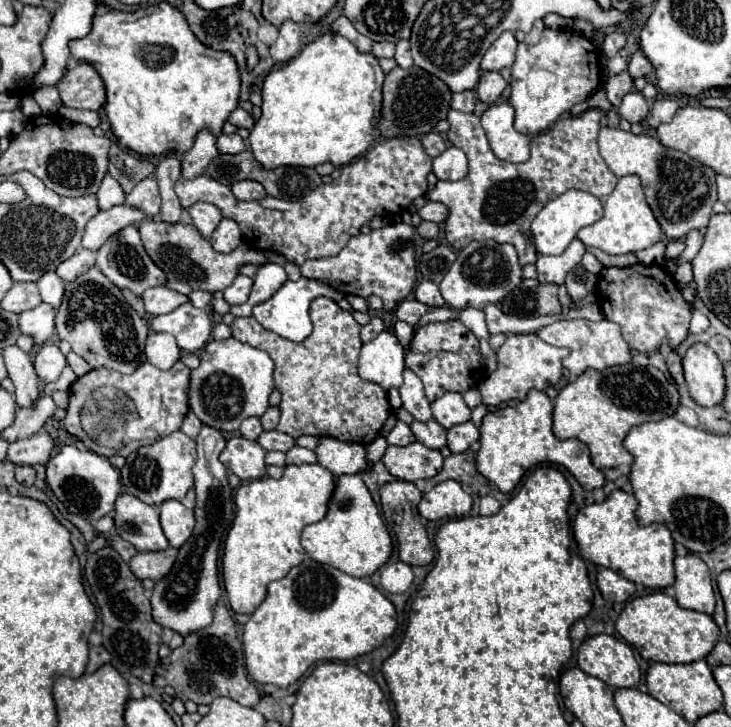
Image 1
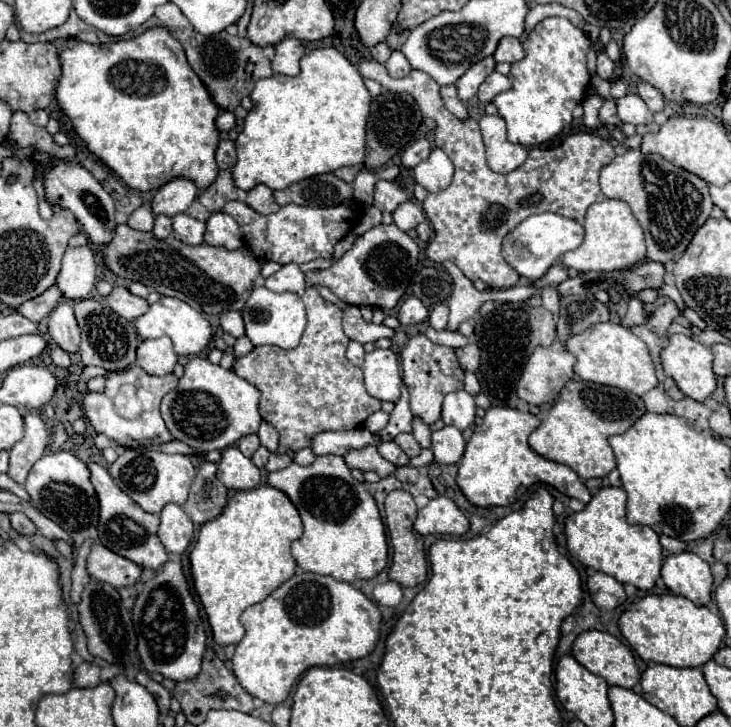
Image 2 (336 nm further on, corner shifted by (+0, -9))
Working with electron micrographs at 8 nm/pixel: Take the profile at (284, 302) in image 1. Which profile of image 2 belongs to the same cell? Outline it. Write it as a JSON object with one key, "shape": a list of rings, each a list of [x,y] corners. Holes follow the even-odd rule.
{"shape":[[[254,287],[242,309],[246,335],[252,345],[276,345],[282,349],[294,349],[300,343],[300,337],[306,329],[306,309],[302,299],[296,293],[276,293],[266,287]]]}

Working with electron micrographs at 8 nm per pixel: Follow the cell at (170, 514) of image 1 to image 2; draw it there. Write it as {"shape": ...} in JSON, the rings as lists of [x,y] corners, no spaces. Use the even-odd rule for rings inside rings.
{"shape":[[[166,505],[160,513],[158,537],[168,553],[180,555],[188,549],[194,535],[192,519],[182,511],[180,505]]]}

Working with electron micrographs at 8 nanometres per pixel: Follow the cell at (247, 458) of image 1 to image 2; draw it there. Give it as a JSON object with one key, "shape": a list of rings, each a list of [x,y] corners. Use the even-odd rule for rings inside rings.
{"shape":[[[232,445],[222,451],[218,479],[232,491],[254,489],[260,483],[260,469],[246,455],[242,455],[236,445]]]}

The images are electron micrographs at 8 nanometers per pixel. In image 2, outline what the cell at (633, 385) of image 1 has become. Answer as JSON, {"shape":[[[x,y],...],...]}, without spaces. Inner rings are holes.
{"shape":[[[568,381],[548,411],[548,417],[530,435],[530,445],[538,455],[572,467],[584,481],[590,477],[606,477],[616,467],[608,437],[628,431],[644,413],[646,405],[634,393],[588,381]]]}

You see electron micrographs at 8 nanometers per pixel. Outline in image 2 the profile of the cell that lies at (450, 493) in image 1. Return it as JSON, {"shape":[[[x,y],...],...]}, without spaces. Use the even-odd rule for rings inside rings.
{"shape":[[[436,497],[418,511],[414,529],[420,535],[464,535],[470,523],[450,497]]]}

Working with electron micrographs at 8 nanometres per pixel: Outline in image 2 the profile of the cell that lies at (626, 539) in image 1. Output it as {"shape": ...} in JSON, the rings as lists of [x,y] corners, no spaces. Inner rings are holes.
{"shape":[[[602,487],[592,501],[586,505],[584,511],[574,513],[566,519],[566,541],[568,541],[568,551],[570,555],[580,561],[586,567],[592,567],[596,571],[602,571],[610,577],[616,577],[620,583],[630,583],[642,591],[650,591],[660,577],[662,569],[662,545],[658,535],[644,525],[630,525],[626,521],[626,493],[620,487]]]}

